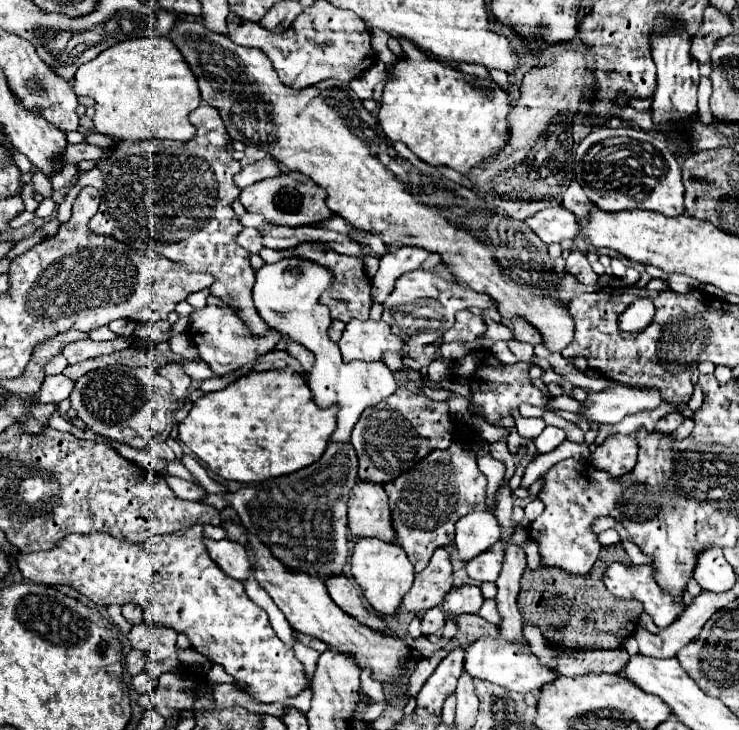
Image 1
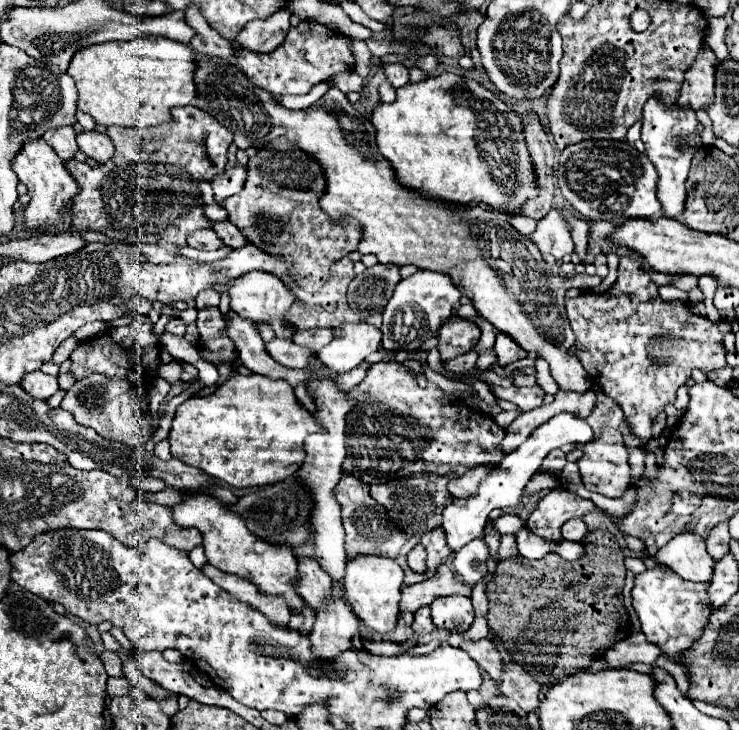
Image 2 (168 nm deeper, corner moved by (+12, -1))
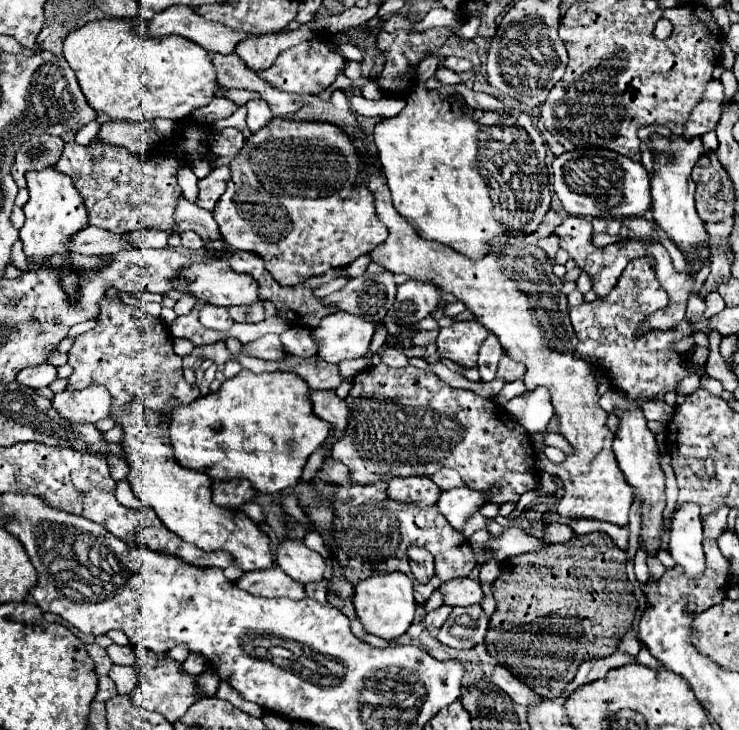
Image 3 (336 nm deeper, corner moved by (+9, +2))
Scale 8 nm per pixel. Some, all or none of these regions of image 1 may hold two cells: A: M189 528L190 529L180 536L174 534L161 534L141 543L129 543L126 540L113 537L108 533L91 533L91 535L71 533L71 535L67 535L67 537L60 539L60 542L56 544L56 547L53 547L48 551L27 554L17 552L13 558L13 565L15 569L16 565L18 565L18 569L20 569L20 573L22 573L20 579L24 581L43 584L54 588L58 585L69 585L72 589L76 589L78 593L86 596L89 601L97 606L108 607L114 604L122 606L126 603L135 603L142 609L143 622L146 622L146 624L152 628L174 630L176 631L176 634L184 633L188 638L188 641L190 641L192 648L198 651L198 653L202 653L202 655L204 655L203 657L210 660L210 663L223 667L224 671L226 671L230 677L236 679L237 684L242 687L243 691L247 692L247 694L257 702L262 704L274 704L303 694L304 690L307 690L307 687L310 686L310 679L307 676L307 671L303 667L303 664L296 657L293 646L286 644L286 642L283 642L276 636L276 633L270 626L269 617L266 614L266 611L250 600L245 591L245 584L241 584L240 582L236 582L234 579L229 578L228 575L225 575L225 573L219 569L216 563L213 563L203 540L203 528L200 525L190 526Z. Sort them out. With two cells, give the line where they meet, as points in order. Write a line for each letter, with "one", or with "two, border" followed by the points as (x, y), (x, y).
A: one

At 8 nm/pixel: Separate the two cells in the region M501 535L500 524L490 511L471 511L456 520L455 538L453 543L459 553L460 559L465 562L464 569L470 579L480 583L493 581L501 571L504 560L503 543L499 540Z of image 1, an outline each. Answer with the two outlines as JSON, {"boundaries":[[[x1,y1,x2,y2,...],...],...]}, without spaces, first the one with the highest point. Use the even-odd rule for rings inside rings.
{"boundaries":[[[471,511,456,520,453,543,460,559,471,561,499,540,500,524,490,511]],[[500,540,488,547,480,556,476,555,471,561,465,561,464,569,470,579,480,583,493,581,501,571,501,563,504,560,503,543]]]}

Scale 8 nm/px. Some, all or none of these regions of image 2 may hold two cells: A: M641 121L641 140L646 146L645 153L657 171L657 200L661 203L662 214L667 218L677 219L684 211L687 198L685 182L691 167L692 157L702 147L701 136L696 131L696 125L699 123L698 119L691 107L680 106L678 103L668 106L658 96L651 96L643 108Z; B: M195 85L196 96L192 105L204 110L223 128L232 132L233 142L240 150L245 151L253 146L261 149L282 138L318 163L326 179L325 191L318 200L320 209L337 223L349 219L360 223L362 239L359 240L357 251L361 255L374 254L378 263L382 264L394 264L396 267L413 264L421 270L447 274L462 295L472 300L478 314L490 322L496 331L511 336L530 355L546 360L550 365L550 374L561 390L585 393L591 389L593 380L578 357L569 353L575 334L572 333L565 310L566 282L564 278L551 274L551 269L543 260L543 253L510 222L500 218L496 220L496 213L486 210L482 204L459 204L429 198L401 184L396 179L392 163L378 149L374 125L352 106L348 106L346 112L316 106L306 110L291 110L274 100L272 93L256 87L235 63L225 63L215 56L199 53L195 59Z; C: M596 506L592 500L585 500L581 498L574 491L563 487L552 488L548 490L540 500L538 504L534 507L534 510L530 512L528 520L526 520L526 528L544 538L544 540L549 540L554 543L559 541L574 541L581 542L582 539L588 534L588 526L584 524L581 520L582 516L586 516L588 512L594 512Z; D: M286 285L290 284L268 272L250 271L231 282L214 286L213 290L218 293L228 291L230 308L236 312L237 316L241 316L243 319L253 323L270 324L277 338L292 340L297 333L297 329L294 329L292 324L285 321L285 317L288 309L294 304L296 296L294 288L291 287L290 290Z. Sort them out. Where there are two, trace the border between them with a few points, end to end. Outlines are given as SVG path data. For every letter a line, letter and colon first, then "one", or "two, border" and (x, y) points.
A: one
B: one
C: two, border (580, 519), (577, 517), (570, 518), (560, 528), (561, 535), (564, 538)
D: one

